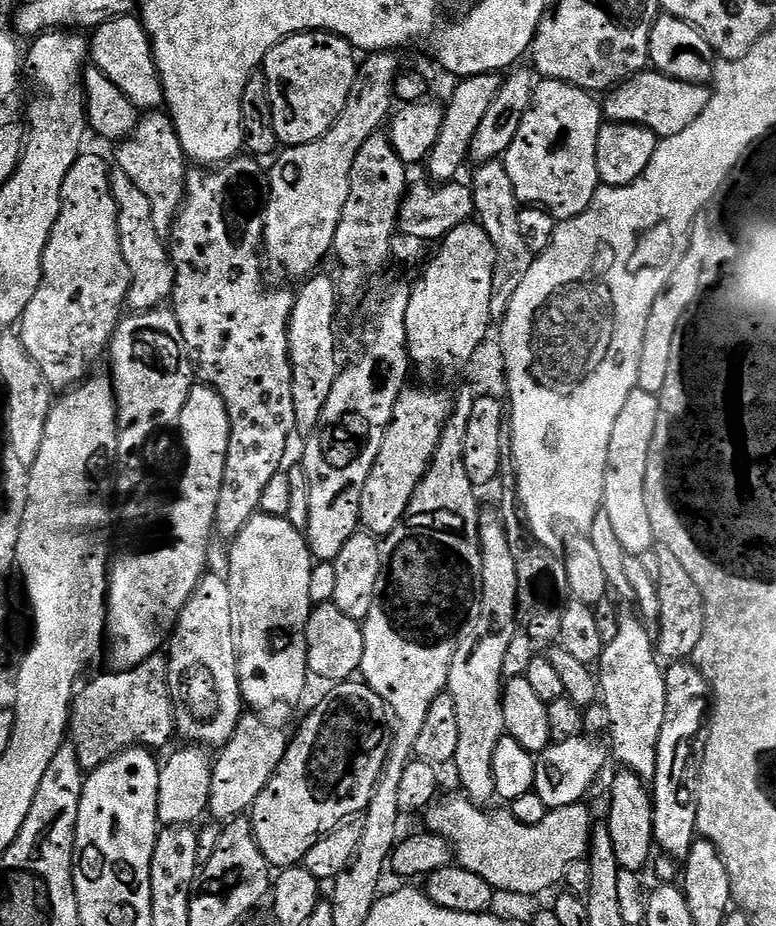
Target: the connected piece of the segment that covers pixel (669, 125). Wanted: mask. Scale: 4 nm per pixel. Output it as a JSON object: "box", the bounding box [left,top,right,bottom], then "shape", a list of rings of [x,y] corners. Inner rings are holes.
{"box":[602,70,712,138],"shape":[[[645,70],[617,84],[602,100],[602,116],[614,124],[637,124],[649,128],[658,138],[677,136],[710,107],[712,93],[703,84],[670,78],[655,70]]]}

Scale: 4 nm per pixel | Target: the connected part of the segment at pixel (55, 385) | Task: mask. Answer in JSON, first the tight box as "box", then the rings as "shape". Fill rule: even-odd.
{"box":[18,154,128,390],"shape":[[[82,154],[62,182],[60,213],[46,242],[40,284],[18,321],[18,335],[26,354],[42,370],[53,390],[67,390],[89,375],[88,363],[109,351],[128,298],[128,269],[118,242],[118,206],[112,193],[110,164],[100,156]]]}

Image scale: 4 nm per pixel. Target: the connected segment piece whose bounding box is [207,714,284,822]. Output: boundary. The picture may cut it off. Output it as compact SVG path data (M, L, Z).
M252 714L241 715L238 726L230 738L230 742L219 749L212 769L212 781L210 782L210 802L207 815L216 822L227 822L240 817L251 809L252 803L266 790L266 782L278 770L284 755L276 746L254 746L254 740L250 742L250 722Z

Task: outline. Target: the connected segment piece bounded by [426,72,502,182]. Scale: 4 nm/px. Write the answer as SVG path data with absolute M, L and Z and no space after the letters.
M494 72L478 74L477 76L466 76L459 81L460 84L452 92L448 104L443 105L444 121L442 122L442 134L438 134L438 142L434 142L434 150L430 150L426 161L426 169L433 181L451 182L460 175L460 167L469 163L472 151L472 139L482 123L486 110L490 110L490 102L498 98L498 90L502 83L501 77Z

